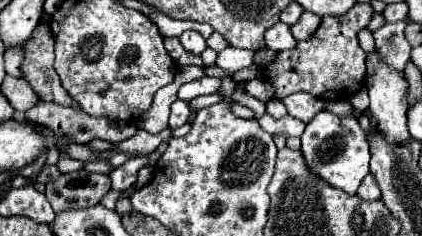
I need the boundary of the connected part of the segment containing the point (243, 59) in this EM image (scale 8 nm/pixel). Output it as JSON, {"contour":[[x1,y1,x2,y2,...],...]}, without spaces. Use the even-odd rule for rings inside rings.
{"contour":[[227,47,223,53,219,53,217,57,217,67,221,67,223,71,235,75,237,71,249,67,253,63,255,53,247,51,247,49,235,49,235,47]]}

